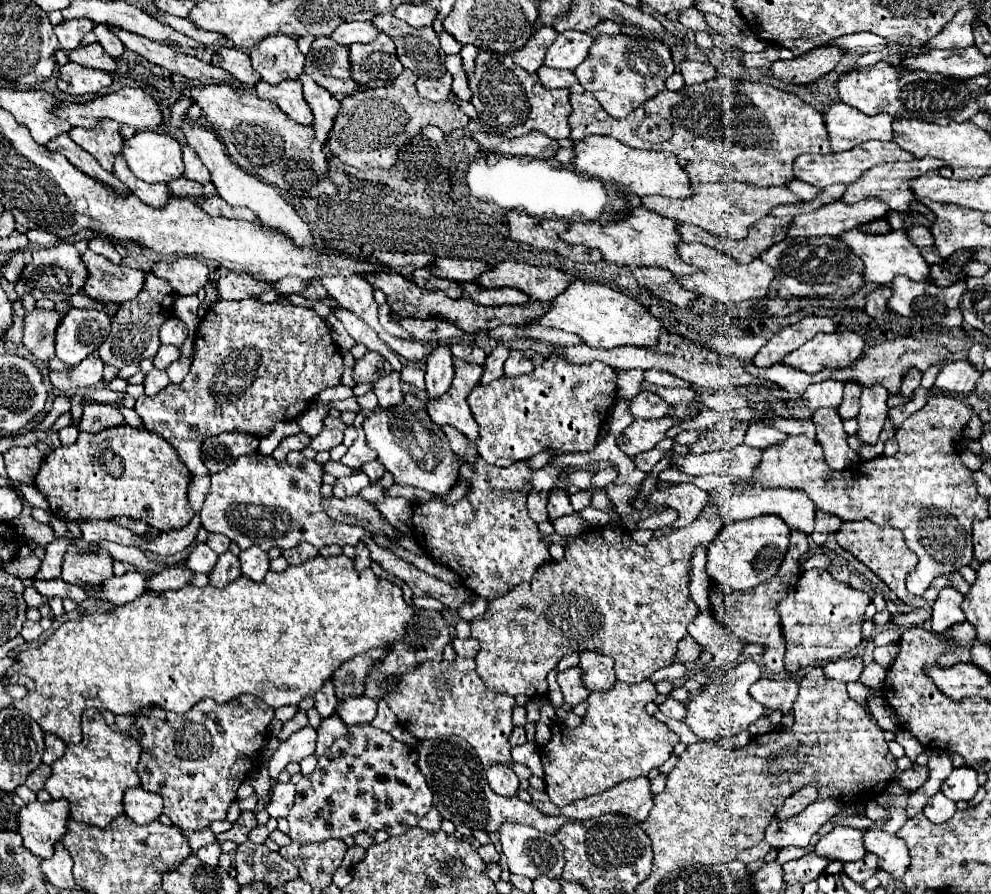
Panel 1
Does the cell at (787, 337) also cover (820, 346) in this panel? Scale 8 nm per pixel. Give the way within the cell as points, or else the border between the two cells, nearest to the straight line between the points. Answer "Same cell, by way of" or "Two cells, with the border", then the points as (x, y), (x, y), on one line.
Two cells, with the border (783, 363), (787, 353), (796, 351), (819, 333), (833, 334), (836, 331)

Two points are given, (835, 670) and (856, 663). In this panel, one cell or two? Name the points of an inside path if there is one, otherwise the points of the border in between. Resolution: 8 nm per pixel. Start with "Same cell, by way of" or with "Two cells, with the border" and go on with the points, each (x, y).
Same cell, by way of (846, 668)

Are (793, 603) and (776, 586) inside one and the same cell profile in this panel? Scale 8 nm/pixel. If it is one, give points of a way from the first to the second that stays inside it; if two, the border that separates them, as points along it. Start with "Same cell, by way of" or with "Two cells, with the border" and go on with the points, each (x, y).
Two cells, with the border (785, 670), (786, 647), (784, 635), (781, 631), (777, 605), (789, 593), (794, 592), (797, 581), (802, 573)

